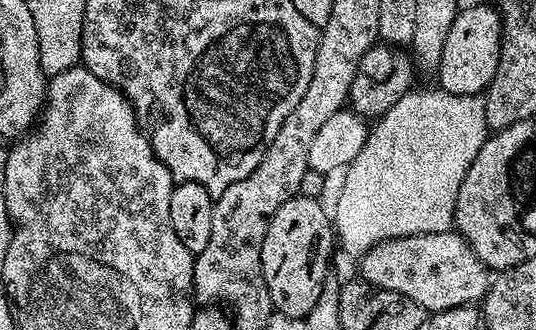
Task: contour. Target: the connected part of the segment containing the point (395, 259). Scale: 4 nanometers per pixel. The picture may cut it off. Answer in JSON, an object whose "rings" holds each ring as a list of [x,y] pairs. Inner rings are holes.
{"rings":[[[456,230],[419,233],[384,239],[360,256],[360,278],[374,289],[387,289],[411,297],[427,313],[455,309],[455,305],[480,304],[489,291],[491,272]]]}

